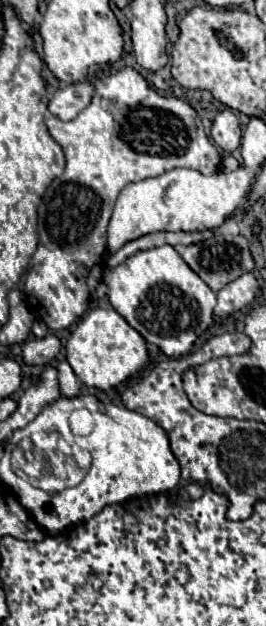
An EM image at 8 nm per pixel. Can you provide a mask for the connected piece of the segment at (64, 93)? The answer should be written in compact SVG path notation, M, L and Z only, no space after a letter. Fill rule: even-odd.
M88 81L68 85L54 93L54 97L48 103L48 111L62 121L70 121L84 107L88 107L88 103L92 101L92 95L94 95L94 85Z

